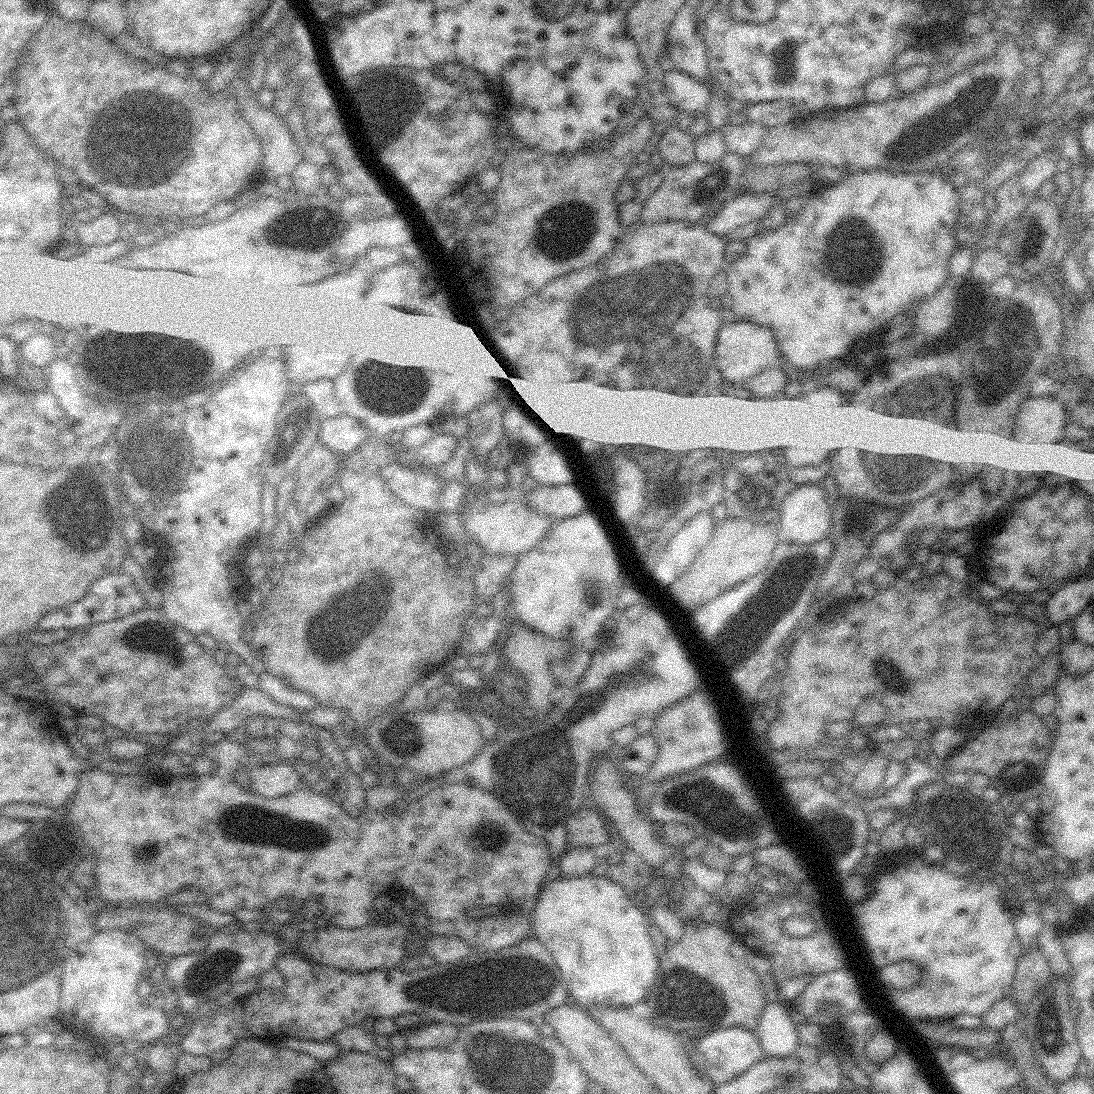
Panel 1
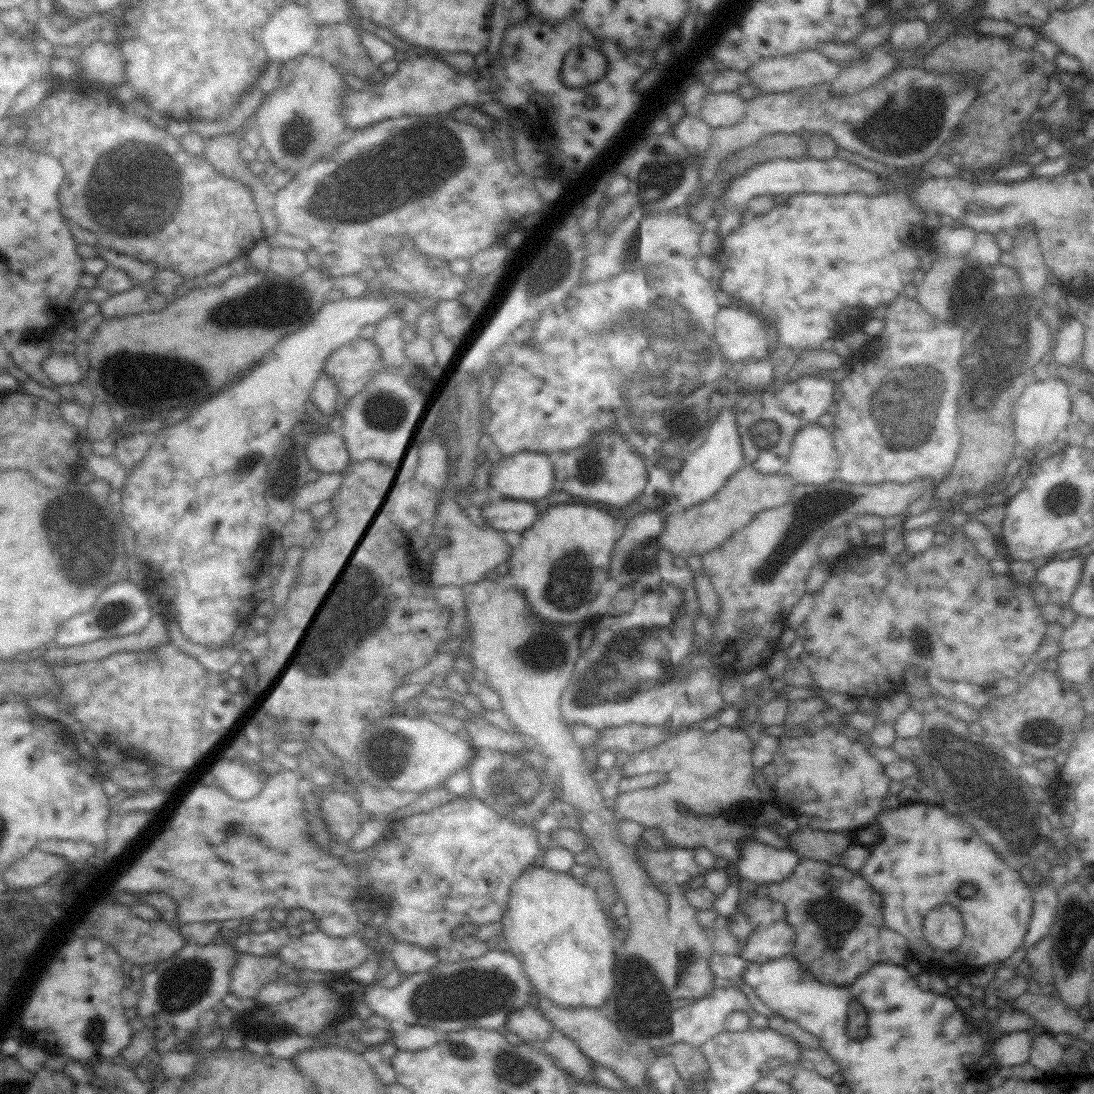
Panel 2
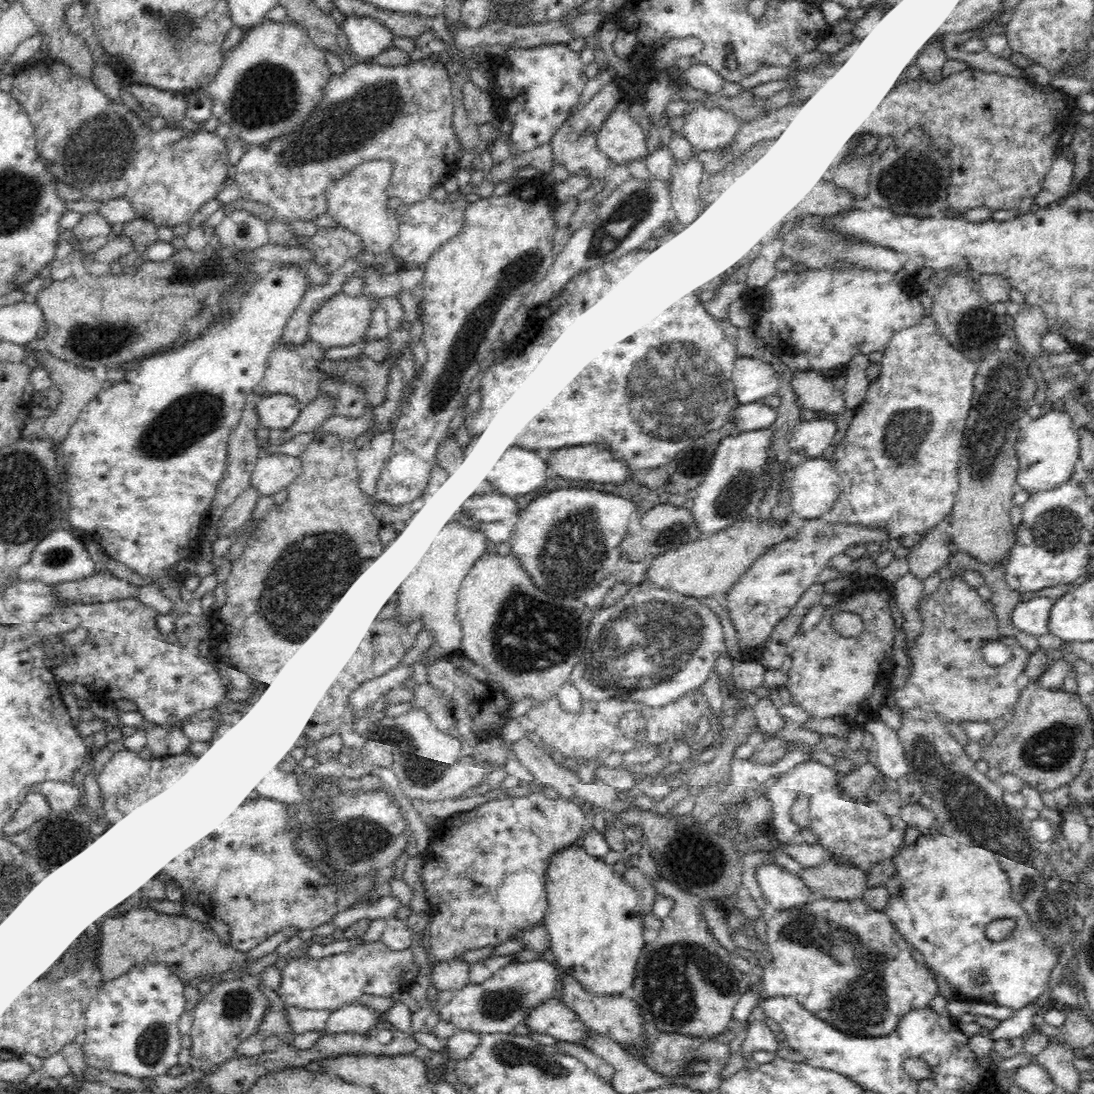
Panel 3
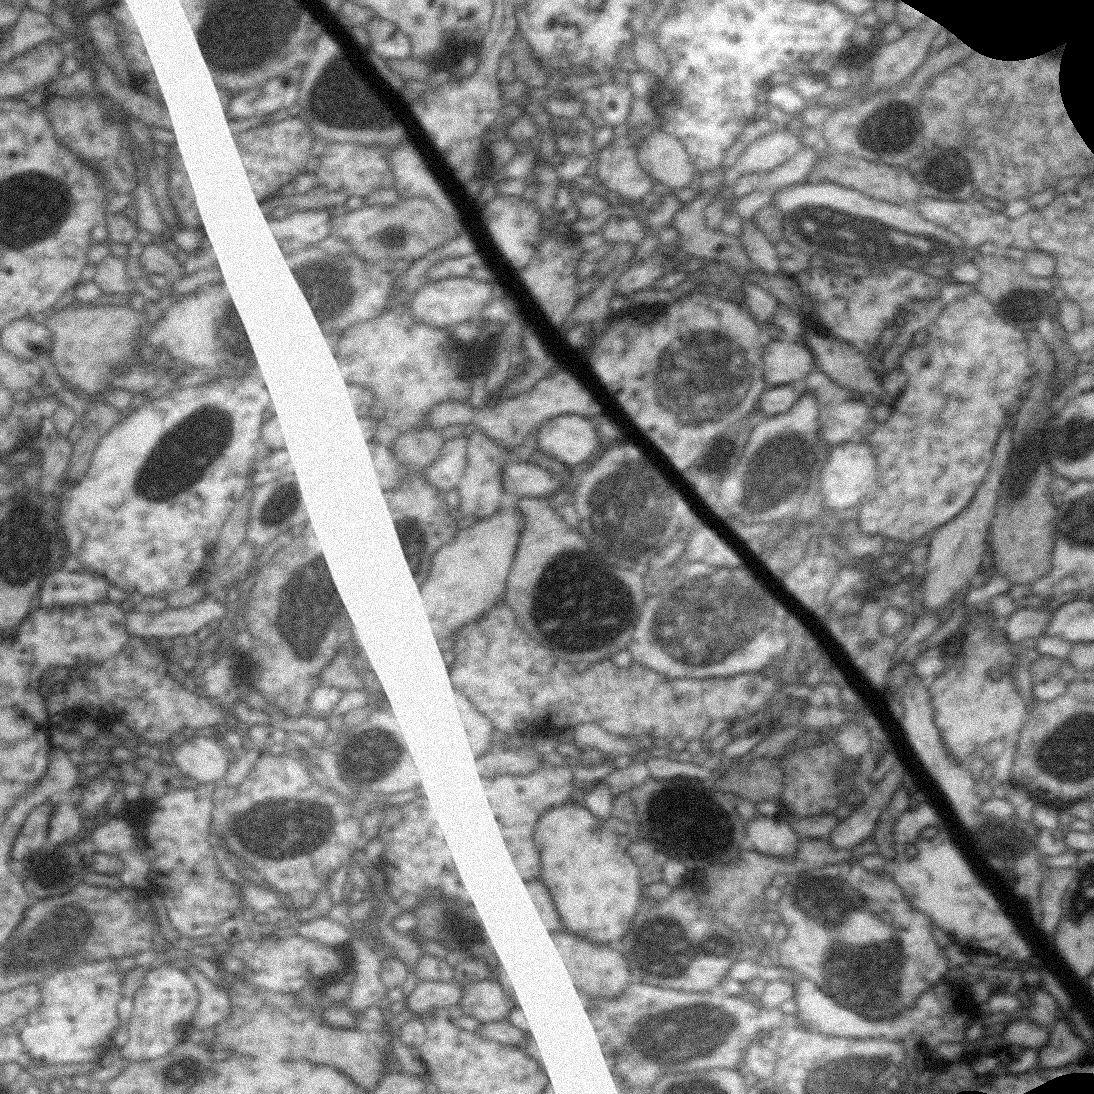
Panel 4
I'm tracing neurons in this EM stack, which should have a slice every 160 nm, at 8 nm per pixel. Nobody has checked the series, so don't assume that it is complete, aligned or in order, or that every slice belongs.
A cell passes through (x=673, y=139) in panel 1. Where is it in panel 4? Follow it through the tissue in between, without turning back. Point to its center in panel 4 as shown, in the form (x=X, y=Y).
(x=661, y=157)

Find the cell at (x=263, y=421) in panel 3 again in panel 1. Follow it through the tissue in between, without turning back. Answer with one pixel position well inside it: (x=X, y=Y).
(x=340, y=433)

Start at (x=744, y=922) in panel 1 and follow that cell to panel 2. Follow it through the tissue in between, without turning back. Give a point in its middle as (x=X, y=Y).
(x=773, y=940)

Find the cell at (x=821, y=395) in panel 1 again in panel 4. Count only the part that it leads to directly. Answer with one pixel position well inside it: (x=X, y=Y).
(x=841, y=421)

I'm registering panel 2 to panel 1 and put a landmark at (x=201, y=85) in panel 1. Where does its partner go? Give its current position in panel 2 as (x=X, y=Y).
(x=192, y=138)

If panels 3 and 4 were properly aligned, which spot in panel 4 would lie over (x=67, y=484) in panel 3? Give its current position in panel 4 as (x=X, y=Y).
(x=85, y=512)

